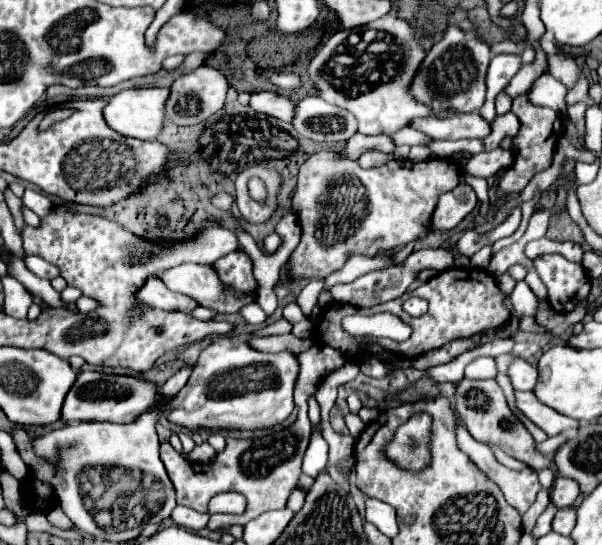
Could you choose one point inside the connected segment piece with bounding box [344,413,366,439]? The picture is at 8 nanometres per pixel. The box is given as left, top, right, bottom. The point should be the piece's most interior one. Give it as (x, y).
(355, 424)

